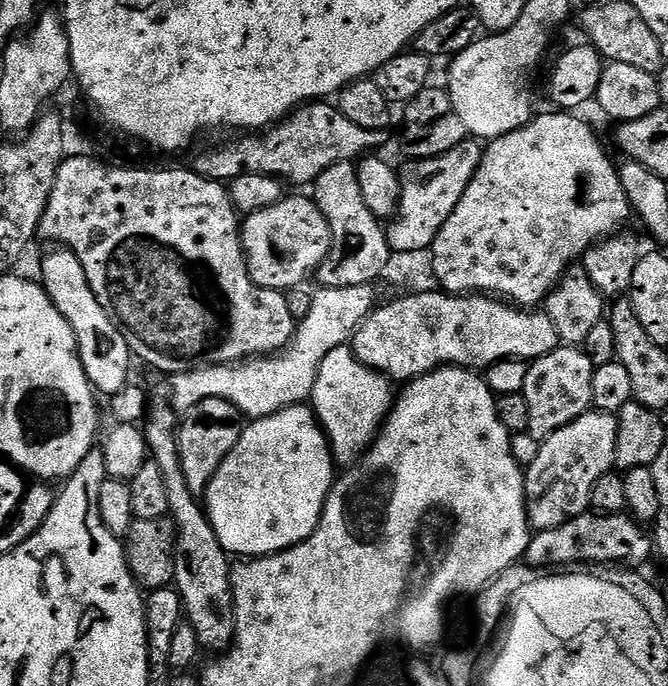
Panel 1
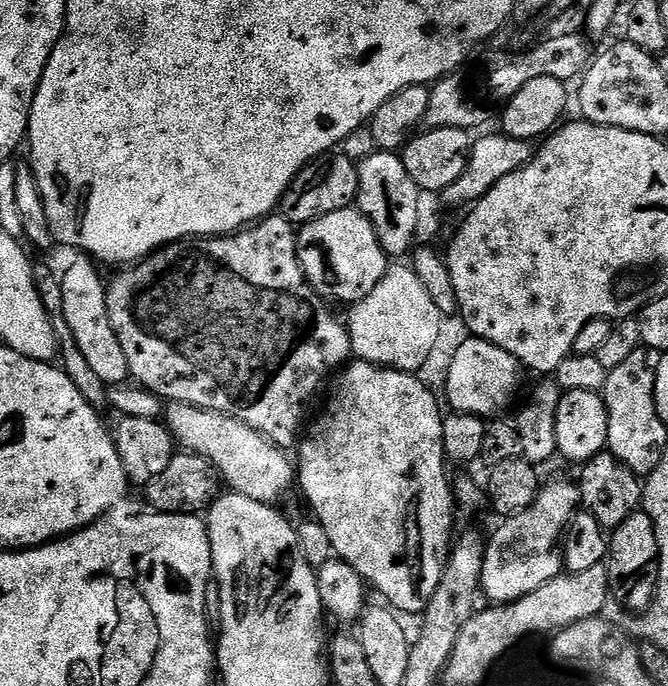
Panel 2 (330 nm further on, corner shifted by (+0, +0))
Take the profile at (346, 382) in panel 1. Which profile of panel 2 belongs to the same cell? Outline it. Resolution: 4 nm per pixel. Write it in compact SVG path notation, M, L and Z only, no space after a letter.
M359 358L353 359L351 363L349 363L347 367L345 367L343 371L339 373L338 379L340 379L340 381L337 382L336 389L333 390L332 397L330 397L328 400L328 409L326 409L325 412L317 418L316 425L314 425L312 428L312 433L310 433L308 437L306 437L307 435L303 437L303 440L305 439L304 445L302 445L303 440L302 443L299 445L299 448L301 448L300 460L298 456L298 488L301 488L301 490L304 491L304 496L306 499L308 499L308 504L310 507L312 507L313 514L316 515L318 519L320 519L320 524L322 527L324 527L324 532L326 535L328 535L328 540L330 543L332 543L333 550L336 551L333 553L335 553L335 555L339 557L339 559L343 560L344 563L349 564L349 566L353 568L354 571L356 571L356 573L359 574L359 576L361 576L365 582L371 585L371 587L373 584L373 586L376 587L377 590L385 596L386 599L384 600L387 601L387 603L391 605L391 607L395 609L397 613L423 613L426 608L426 600L423 600L423 598L420 597L420 580L418 577L416 577L416 563L418 563L420 560L420 548L445 547L444 549L447 549L449 545L453 543L454 540L454 532L452 536L452 504L454 505L454 488L451 483L448 485L449 465L446 463L446 457L444 454L444 443L442 442L442 426L444 425L444 416L442 415L442 411L440 412L439 402L441 401L438 399L438 396L435 393L428 389L427 386L419 380L416 374L410 372L400 372L396 368L381 368L378 364L368 364L367 362Z

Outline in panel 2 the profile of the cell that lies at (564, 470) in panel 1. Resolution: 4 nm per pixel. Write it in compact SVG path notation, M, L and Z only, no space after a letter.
M552 480L541 487L529 508L500 522L496 533L486 540L480 583L483 595L487 599L489 596L493 605L514 602L561 575L558 545L580 507L580 490L573 481L571 484L568 480Z

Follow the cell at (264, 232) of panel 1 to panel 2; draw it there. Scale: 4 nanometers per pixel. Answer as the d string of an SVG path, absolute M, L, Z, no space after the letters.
M355 207L334 210L334 214L326 214L314 222L303 225L299 229L296 245L300 251L300 265L304 271L304 278L325 298L333 296L341 300L345 306L357 304L388 272L390 258L384 252L383 246L378 242L378 234L374 226Z

